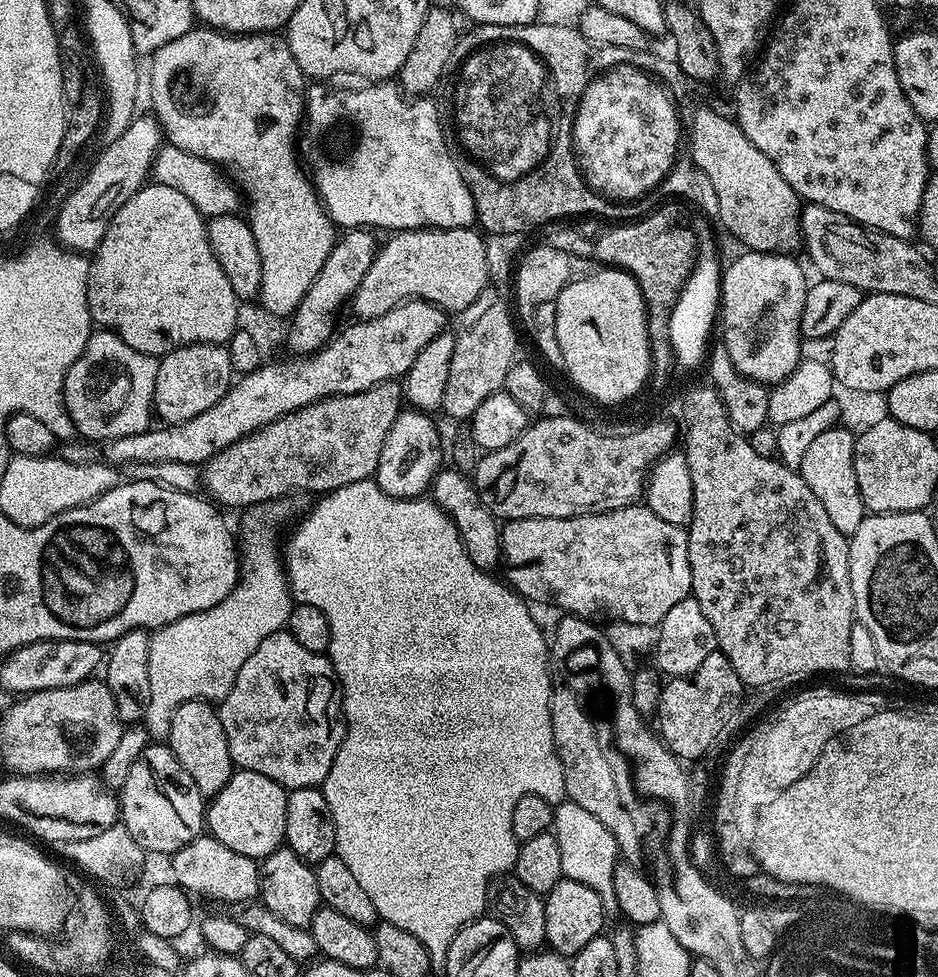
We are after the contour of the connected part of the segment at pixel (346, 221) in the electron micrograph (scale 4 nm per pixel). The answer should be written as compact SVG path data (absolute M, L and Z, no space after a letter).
M316 82L307 89L304 102L304 119L302 121L302 135L298 140L298 152L301 157L308 156L306 168L310 173L312 184L324 204L324 211L332 219L333 224L341 229L367 228L369 230L381 230L380 228L392 228L393 233L403 232L406 228L467 228L476 219L474 210L474 198L466 186L466 182L460 173L461 165L452 161L448 148L444 145L444 132L440 129L440 112L432 98L406 98L395 83L392 82L368 82L365 88L356 88L353 92L331 92L327 83Z

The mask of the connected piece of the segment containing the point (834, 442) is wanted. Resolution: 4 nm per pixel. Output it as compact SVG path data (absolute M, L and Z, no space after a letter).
M835 426L819 434L806 449L801 464L798 467L800 476L814 490L818 502L826 506L826 514L830 514L830 522L842 534L851 537L858 526L862 526L866 509L862 502L862 494L858 490L858 478L854 478L854 446L856 436L843 426Z

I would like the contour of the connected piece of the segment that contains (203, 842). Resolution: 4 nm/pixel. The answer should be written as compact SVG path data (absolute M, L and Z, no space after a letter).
M211 834L199 836L184 844L171 853L170 860L171 879L189 894L197 892L208 900L221 900L224 904L236 904L235 906L243 906L257 899L262 875L257 861L230 850L230 846L222 846L222 842L215 840Z

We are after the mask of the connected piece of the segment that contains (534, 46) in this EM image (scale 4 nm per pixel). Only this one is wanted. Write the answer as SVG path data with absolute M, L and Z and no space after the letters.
M541 22L519 24L518 26L494 26L493 24L472 24L468 29L461 31L456 37L456 45L452 51L453 61L463 62L476 49L495 42L512 41L524 44L540 56L541 62L547 68L551 87L556 87L555 99L559 102L568 102L568 112L575 115L577 104L583 98L584 92L592 80L610 68L620 64L629 64L632 67L643 69L655 77L660 84L669 89L689 86L690 80L679 68L675 59L667 60L653 50L625 50L623 46L602 46L590 42L580 33L576 26L546 25Z

